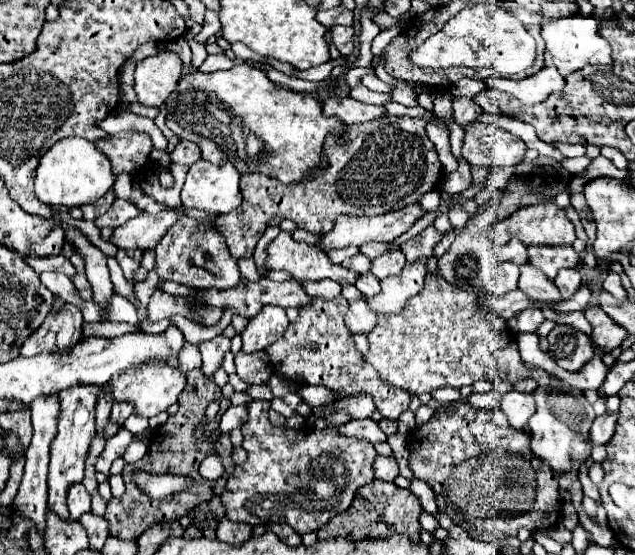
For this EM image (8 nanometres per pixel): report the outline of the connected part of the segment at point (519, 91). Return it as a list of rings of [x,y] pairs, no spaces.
[[[543,67],[531,77],[513,81],[513,79],[503,79],[503,77],[489,77],[485,79],[487,87],[495,87],[499,91],[515,95],[523,105],[533,105],[541,103],[547,99],[547,95],[557,93],[563,89],[565,79],[559,75],[555,67]]]

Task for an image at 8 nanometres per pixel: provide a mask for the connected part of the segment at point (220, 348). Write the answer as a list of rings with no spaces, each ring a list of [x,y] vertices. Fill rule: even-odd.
[[[217,335],[209,341],[201,341],[197,343],[199,351],[201,351],[201,357],[203,357],[203,367],[201,371],[207,375],[207,377],[213,377],[213,373],[221,367],[221,361],[223,361],[223,355],[229,351],[231,347],[231,339],[225,337],[225,335]]]

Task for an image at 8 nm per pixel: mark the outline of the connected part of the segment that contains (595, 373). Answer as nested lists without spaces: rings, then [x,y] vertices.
[[[543,353],[543,361],[541,361],[541,367],[547,369],[549,373],[553,373],[559,381],[571,385],[573,389],[579,389],[579,391],[587,391],[587,389],[599,389],[601,383],[605,381],[605,375],[607,375],[607,365],[603,365],[601,357],[595,355],[581,371],[565,371],[561,369],[549,355]]]

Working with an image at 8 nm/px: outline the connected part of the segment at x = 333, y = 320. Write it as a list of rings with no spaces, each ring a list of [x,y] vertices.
[[[343,295],[337,299],[325,301],[315,297],[311,309],[299,309],[299,319],[289,325],[287,333],[269,347],[271,365],[277,373],[295,383],[309,383],[309,385],[325,385],[333,391],[343,393],[341,397],[355,395],[355,393],[369,393],[375,399],[377,411],[385,417],[395,421],[403,411],[407,411],[411,393],[385,383],[379,373],[361,357],[355,349],[355,341],[351,331],[345,327],[343,317],[349,309],[349,303]]]

